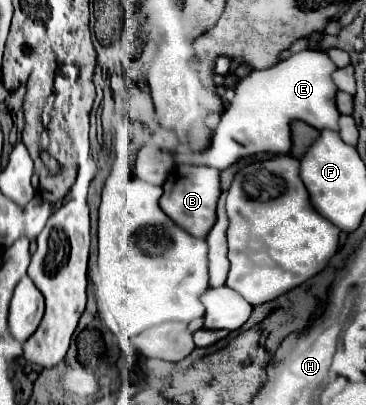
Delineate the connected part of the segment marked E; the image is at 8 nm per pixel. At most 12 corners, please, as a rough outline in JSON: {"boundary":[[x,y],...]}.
{"boundary":[[304,50],[236,84],[194,164],[288,154],[290,122],[338,130],[334,62]]}

